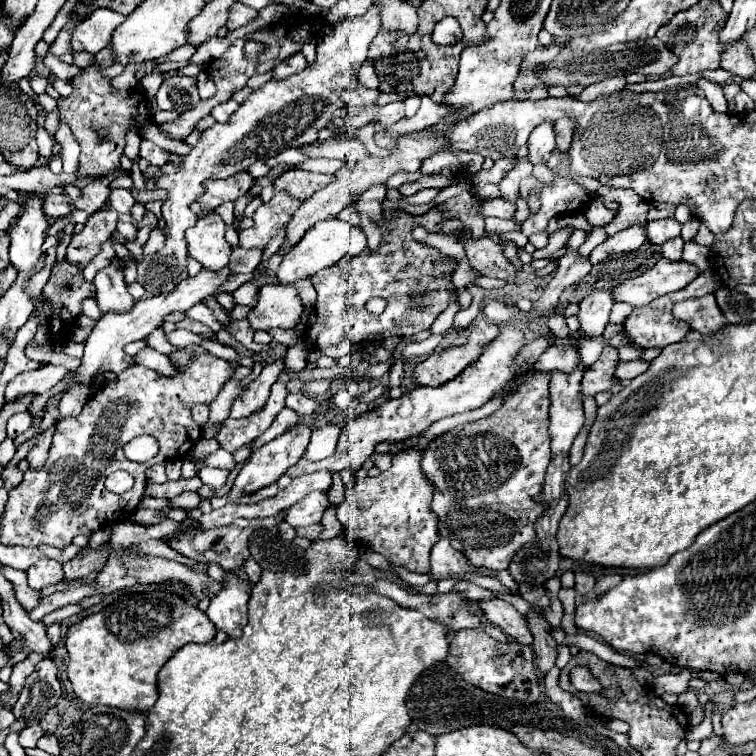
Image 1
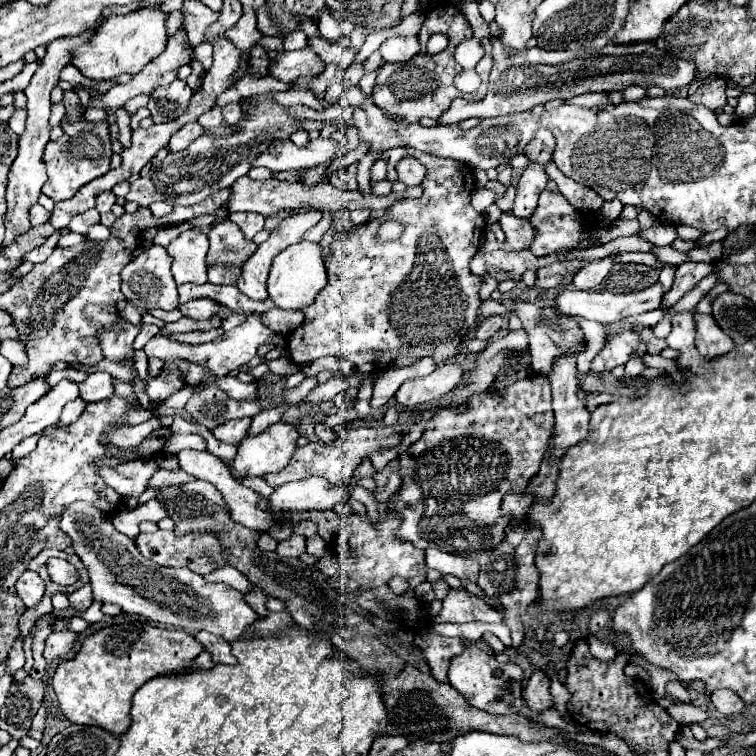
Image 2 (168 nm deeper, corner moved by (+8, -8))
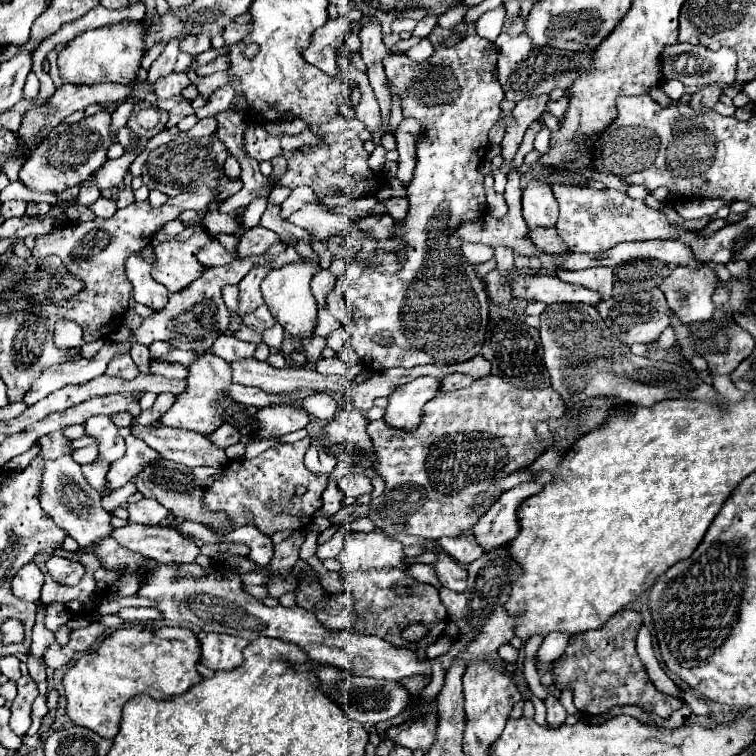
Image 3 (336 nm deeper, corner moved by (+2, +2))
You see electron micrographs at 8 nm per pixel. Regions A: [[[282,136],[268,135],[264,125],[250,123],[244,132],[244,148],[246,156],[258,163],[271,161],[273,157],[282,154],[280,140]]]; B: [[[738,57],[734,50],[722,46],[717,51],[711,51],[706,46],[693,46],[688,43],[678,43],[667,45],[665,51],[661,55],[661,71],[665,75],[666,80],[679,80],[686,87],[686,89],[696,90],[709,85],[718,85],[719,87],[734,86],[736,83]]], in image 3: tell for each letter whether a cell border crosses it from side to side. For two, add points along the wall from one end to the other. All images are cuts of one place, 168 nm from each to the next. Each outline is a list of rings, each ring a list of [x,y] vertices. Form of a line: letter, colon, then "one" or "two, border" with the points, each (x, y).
A: one
B: one

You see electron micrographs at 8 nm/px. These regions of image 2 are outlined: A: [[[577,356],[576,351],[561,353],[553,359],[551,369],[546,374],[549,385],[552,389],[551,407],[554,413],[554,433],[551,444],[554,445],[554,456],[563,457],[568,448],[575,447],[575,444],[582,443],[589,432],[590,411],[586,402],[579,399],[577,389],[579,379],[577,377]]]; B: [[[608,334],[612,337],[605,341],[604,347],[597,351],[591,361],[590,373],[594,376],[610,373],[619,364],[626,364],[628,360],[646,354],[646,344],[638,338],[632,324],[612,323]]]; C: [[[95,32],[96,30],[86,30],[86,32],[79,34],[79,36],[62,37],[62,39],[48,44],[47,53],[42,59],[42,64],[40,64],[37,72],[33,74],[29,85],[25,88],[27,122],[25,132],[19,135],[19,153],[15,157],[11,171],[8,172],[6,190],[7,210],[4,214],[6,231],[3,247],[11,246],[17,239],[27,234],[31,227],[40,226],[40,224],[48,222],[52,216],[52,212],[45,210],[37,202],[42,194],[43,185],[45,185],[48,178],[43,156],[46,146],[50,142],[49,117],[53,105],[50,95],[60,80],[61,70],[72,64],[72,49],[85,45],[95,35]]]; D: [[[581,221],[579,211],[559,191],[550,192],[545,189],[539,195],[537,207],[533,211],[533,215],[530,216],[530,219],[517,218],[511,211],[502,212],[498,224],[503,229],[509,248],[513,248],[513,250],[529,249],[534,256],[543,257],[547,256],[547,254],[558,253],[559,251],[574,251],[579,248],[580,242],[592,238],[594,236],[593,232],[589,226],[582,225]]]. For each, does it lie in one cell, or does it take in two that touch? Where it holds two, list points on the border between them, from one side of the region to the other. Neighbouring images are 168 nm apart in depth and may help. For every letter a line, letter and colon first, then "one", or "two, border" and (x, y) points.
A: one
B: one
C: two, border (37, 204), (33, 205), (28, 211), (32, 226)
D: two, border (529, 219), (530, 226), (534, 230), (529, 248)

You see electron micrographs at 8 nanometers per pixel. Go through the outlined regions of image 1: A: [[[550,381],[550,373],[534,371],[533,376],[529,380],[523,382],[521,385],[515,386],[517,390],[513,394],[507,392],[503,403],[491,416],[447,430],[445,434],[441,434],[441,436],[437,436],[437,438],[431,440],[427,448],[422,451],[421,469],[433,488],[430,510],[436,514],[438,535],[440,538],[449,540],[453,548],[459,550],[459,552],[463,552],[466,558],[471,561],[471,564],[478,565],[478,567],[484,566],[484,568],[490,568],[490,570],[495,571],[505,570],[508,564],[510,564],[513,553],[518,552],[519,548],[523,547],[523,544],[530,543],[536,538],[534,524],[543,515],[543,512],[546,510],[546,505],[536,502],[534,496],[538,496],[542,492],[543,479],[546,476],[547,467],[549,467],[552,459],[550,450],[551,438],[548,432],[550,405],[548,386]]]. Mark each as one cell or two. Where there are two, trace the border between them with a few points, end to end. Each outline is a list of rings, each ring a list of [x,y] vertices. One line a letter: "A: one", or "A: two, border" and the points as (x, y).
A: one

